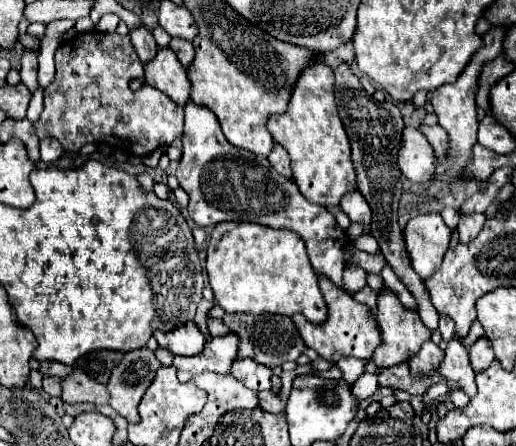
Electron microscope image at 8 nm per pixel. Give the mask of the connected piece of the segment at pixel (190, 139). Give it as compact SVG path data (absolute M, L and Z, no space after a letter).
M188 100L188 104L184 106L184 112L186 112L184 132L182 132L184 148L182 148L180 166L176 170L176 178L180 180L180 186L190 194L190 204L188 204L190 218L202 228L214 226L214 224L226 222L226 220L256 222L256 224L264 224L264 226L272 226L272 228L288 228L288 230L300 234L302 240L306 242L306 250L308 250L308 256L310 256L310 262L312 262L316 274L328 276L340 290L346 292L344 282L342 282L342 272L346 266L344 264L344 244L348 244L348 238L334 224L334 216L326 208L320 208L320 206L304 200L298 186L292 180L280 176L266 160L258 158L252 152L236 150L232 144L228 144L214 112L210 112L206 106L198 106L192 100Z

